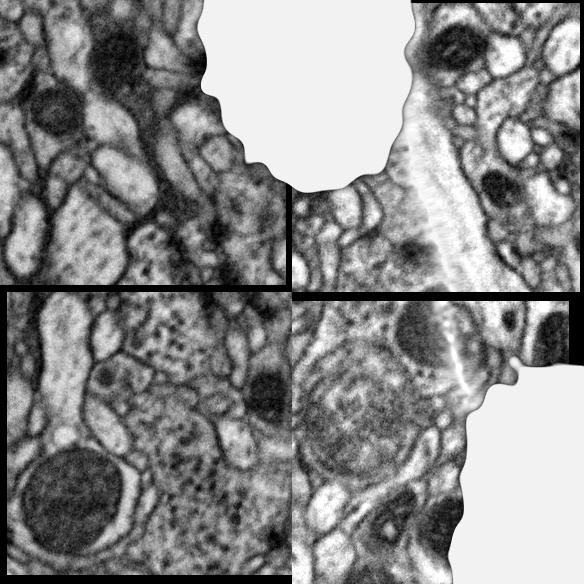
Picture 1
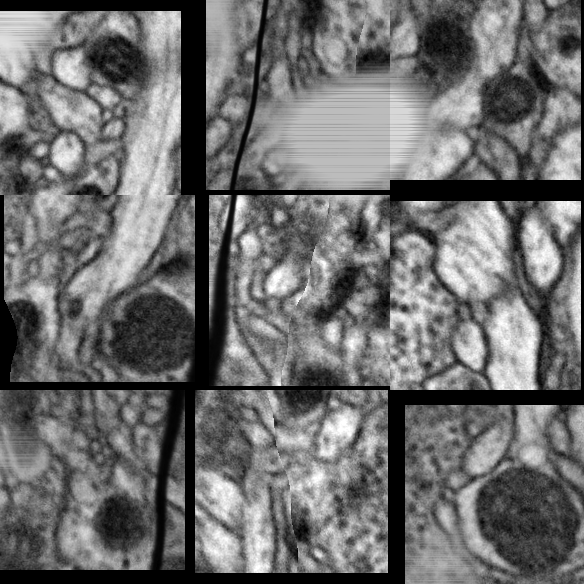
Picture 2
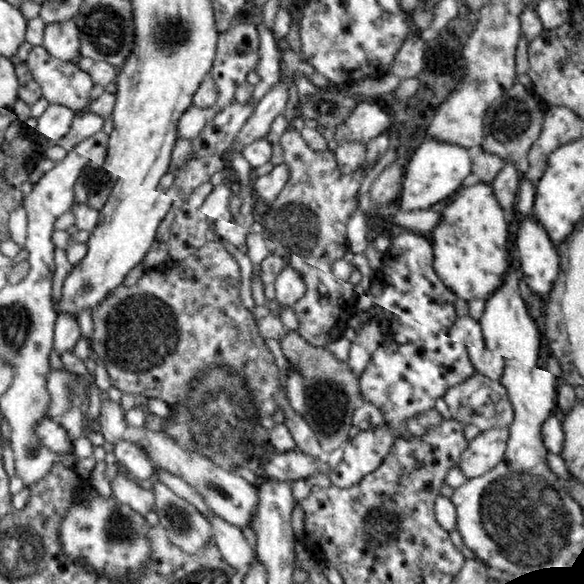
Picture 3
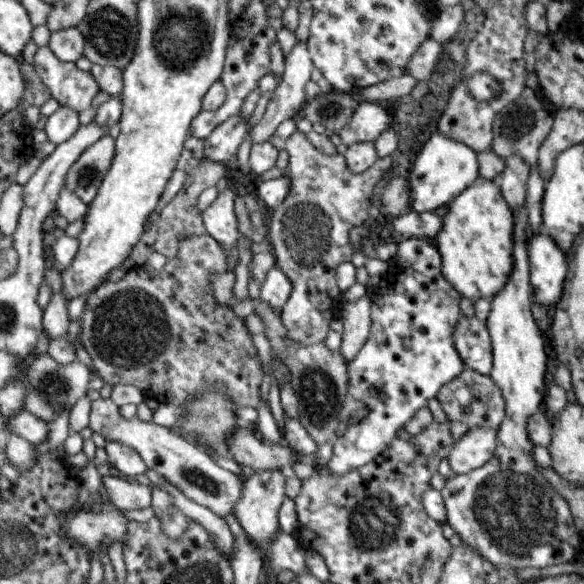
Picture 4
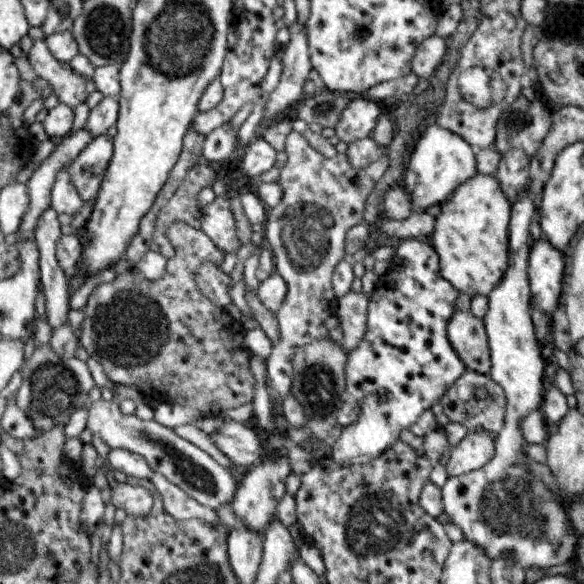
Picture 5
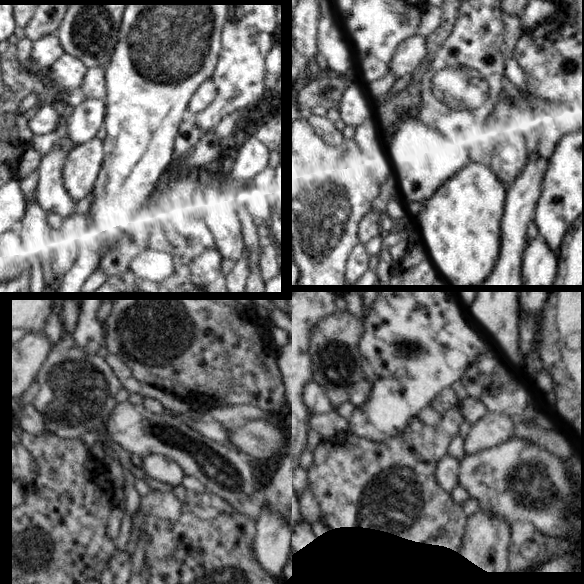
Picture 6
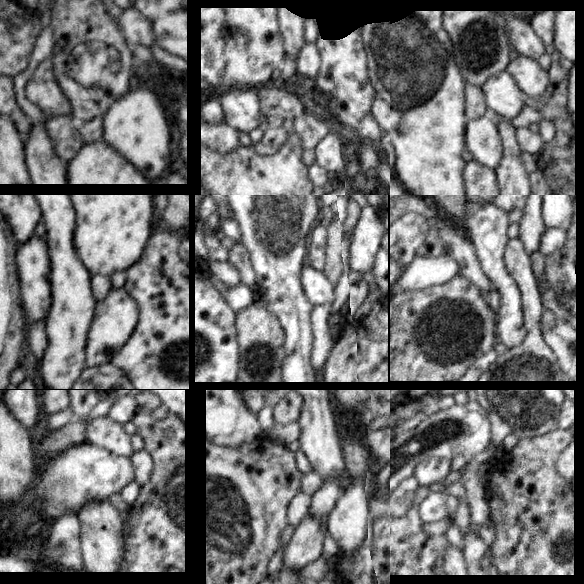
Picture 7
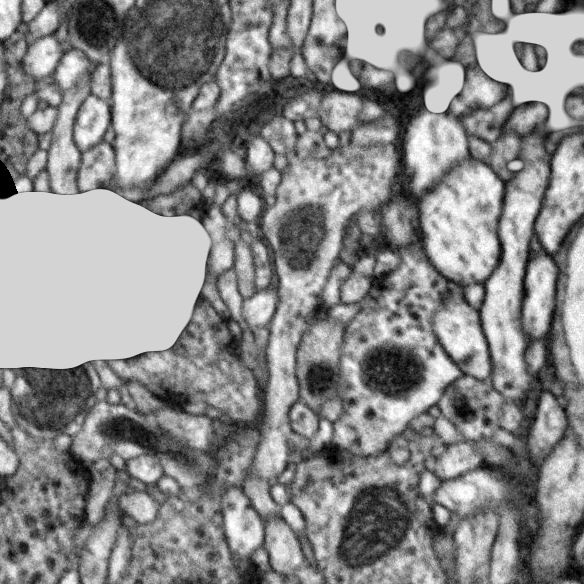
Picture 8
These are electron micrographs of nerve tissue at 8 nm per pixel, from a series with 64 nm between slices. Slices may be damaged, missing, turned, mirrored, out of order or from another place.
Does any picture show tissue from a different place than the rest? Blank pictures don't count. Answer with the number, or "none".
none

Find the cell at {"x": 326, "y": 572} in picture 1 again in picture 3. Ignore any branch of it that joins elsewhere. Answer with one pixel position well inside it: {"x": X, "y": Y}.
{"x": 233, "y": 548}

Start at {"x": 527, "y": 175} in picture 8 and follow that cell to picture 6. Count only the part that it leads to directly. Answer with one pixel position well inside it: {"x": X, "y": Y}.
{"x": 495, "y": 316}

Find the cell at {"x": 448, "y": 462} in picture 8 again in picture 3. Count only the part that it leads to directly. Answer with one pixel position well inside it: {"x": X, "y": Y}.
{"x": 487, "y": 450}

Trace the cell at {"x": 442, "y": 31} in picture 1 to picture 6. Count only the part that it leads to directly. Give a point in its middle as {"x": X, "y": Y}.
{"x": 92, "y": 28}

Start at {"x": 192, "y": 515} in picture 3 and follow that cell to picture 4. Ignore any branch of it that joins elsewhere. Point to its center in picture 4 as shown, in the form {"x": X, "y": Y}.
{"x": 175, "y": 524}

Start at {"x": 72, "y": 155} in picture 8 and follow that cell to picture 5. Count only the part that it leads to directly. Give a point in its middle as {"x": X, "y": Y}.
{"x": 65, "y": 200}

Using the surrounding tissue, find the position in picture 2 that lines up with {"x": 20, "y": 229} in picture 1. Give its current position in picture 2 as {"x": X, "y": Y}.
{"x": 547, "y": 238}

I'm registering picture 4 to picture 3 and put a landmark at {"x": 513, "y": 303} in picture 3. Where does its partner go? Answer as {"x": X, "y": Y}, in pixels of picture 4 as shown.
{"x": 522, "y": 307}

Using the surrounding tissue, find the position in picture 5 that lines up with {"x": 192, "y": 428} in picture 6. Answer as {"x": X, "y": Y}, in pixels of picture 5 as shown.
{"x": 165, "y": 428}

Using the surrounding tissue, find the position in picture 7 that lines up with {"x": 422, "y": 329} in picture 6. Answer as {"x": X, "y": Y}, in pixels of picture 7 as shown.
{"x": 170, "y": 340}

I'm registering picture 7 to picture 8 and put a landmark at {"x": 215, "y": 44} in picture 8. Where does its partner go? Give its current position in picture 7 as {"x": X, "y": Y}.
{"x": 376, "y": 62}

